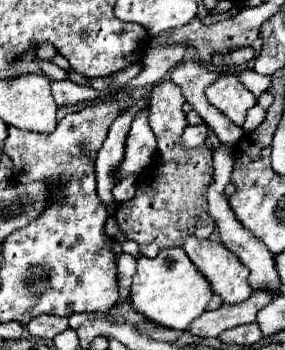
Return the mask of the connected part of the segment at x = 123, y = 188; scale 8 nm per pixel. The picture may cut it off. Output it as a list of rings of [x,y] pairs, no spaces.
[[[128,175],[128,177],[124,177],[122,181],[118,181],[116,183],[116,187],[114,187],[114,199],[118,201],[118,203],[122,203],[122,201],[126,201],[126,199],[132,199],[134,197],[134,191],[136,191],[136,175]]]

